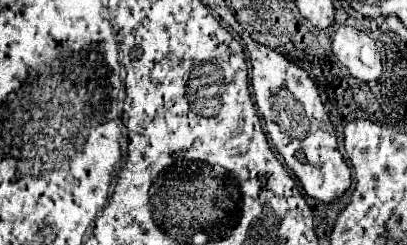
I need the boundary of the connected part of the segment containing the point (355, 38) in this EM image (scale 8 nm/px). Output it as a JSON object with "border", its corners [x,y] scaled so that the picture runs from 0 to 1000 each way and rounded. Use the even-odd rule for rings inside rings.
{"border":[[[835,106],[816,147],[816,212],[860,302],[889,335],[934,318],[934,229],[919,163],[865,106]]]}

